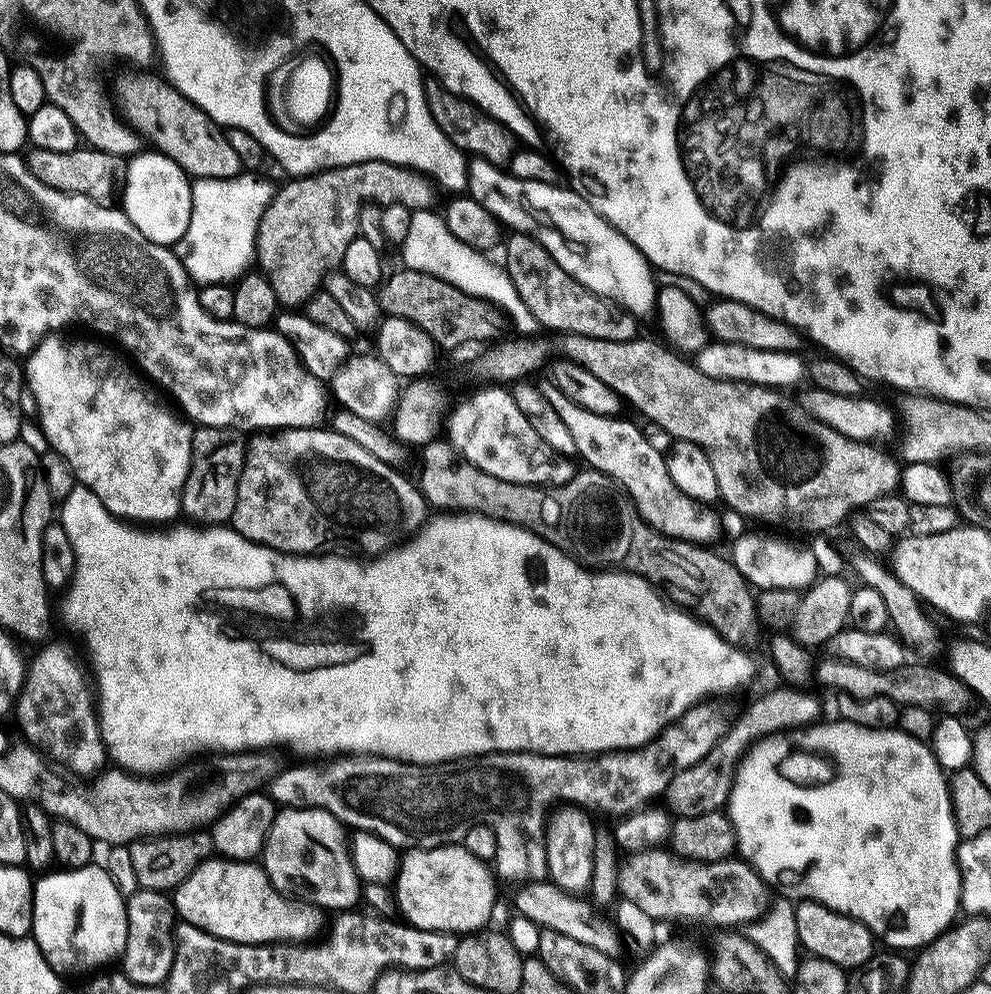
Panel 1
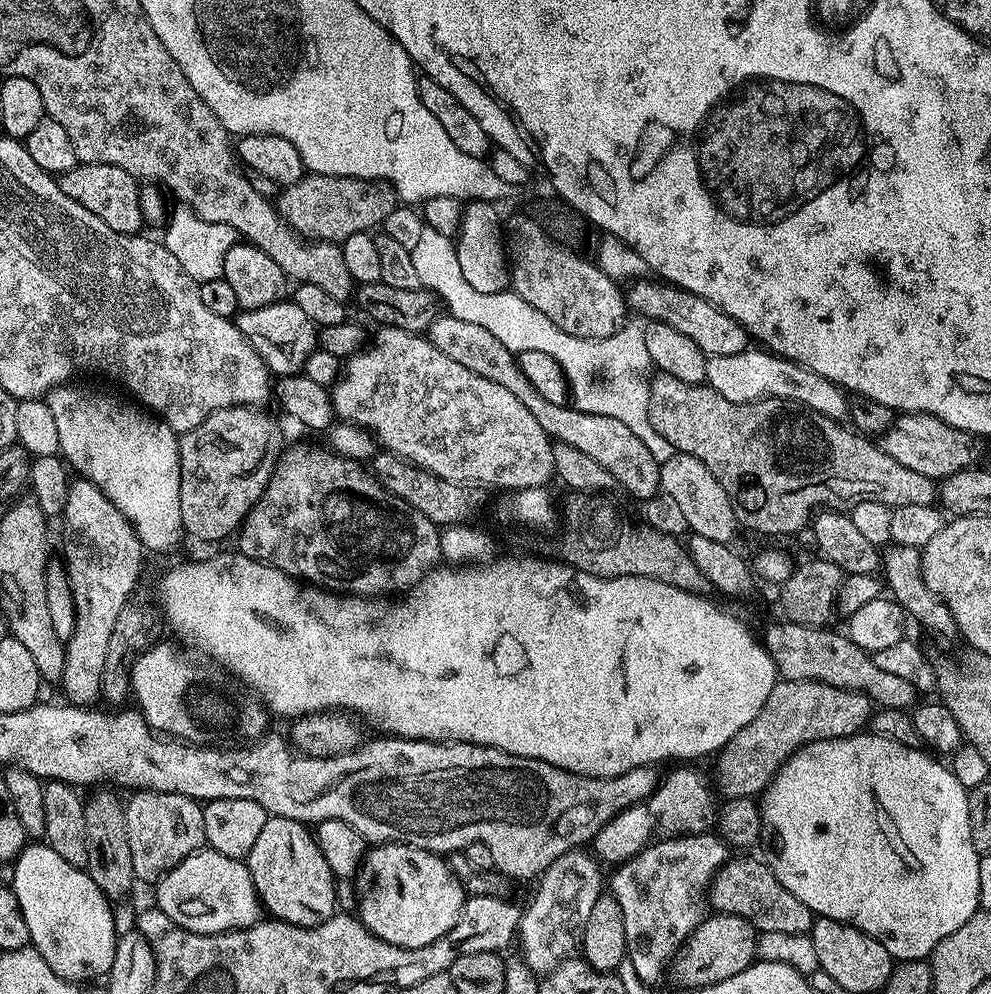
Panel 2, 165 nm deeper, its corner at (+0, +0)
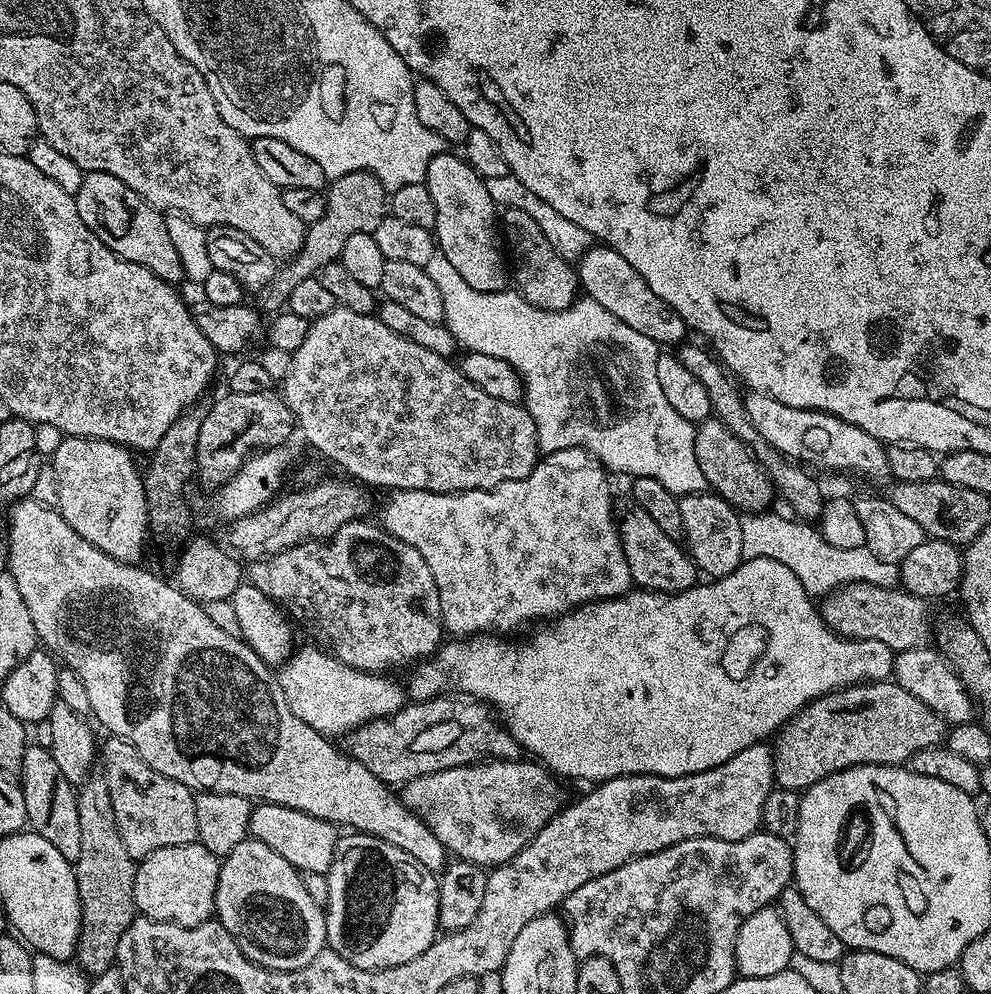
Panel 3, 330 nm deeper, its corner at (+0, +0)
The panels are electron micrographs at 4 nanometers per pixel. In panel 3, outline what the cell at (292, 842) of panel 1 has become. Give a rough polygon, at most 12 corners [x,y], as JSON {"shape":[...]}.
{"shape":[[261,840],[223,857],[214,916],[271,972],[328,943],[302,873]]}

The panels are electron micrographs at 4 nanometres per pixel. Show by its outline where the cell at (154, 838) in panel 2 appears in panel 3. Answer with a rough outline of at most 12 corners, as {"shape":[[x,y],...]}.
{"shape":[[109,735],[114,822],[139,862],[197,843],[193,789]]}

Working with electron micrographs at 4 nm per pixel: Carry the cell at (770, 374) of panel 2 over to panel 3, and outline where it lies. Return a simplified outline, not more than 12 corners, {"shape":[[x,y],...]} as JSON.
{"shape":[[744,396],[754,430],[812,470],[889,479],[885,445],[828,412]]}

